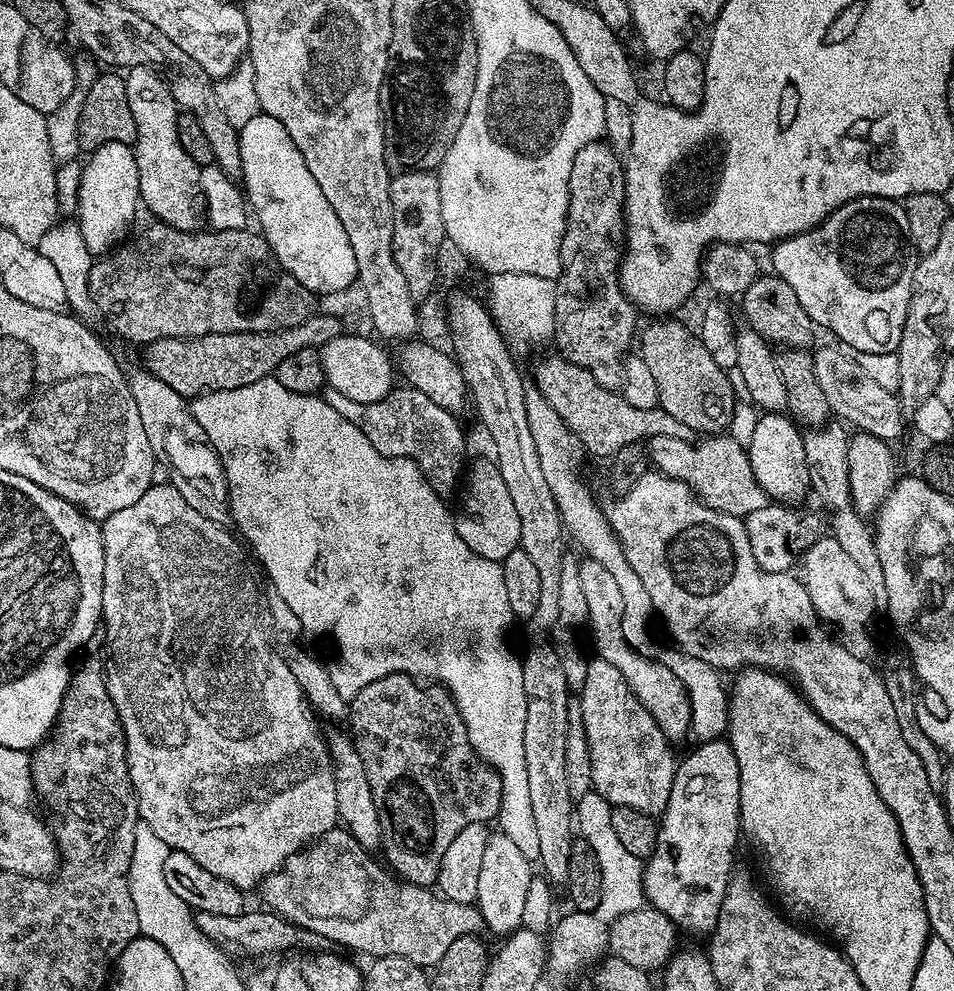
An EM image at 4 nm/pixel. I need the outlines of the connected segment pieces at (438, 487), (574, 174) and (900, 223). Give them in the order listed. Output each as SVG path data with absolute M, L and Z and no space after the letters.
M396 386L386 394L386 398L369 404L354 402L330 387L325 387L322 395L327 404L334 406L334 410L338 410L342 418L346 418L346 422L358 426L358 430L362 430L366 438L375 441L376 448L381 448L387 453L415 454L419 457L420 464L424 465L422 474L430 482L437 496L448 498L452 491L457 491L466 468L464 432L456 421L459 419L453 413L442 410L438 402L426 398L422 390Z
M599 139L595 140L593 144L582 146L582 150L578 150L578 154L574 158L574 166L570 166L570 178L568 179L568 217L566 218L566 226L562 234L562 246L560 247L560 275L556 280L556 305L554 306L556 335L554 337L554 345L556 344L555 351L570 362L574 362L574 366L582 366L586 370L590 370L602 387L609 388L612 392L620 392L624 386L624 362L630 352L628 347L631 344L633 347L634 341L638 336L638 327L636 328L638 309L628 299L627 294L625 294L620 285L622 245L626 240L626 225L624 222L624 164L622 160L616 157L615 150L610 145L604 143L603 139Z
M860 196L856 200L846 202L836 212L831 212L822 223L816 227L800 232L796 236L787 236L785 240L775 241L771 245L772 251L772 268L771 271L782 278L782 282L790 285L790 290L794 290L798 302L802 306L802 310L806 310L806 314L810 314L813 325L825 328L828 332L833 332L837 336L839 343L845 349L851 350L853 353L865 352L866 354L886 354L887 352L895 352L896 347L902 342L902 330L906 322L906 314L910 306L910 294L912 293L912 279L914 278L914 270L918 253L915 246L912 245L910 238L910 222L906 222L906 214L903 207L895 200L887 200L881 196Z

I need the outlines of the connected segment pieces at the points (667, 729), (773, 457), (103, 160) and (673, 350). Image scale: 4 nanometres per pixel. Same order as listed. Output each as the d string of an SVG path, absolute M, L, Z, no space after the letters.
M587 558L579 561L578 578L582 578L582 587L586 603L590 605L588 628L590 640L596 643L595 655L601 660L618 666L622 678L630 686L630 690L650 710L654 722L662 730L662 734L670 742L677 742L683 736L689 735L692 726L692 707L688 691L672 671L661 664L659 659L643 656L642 653L631 648L622 632L622 593L618 591L618 581L610 575L610 570L602 566L602 562L594 562Z
M770 412L761 415L761 420L752 428L752 437L746 440L750 466L754 470L754 478L758 478L758 486L773 501L792 506L804 495L808 496L809 482L806 466L806 446L804 432L787 415Z
M108 142L83 161L81 186L78 190L75 219L78 221L87 250L99 258L115 249L136 220L136 207L141 207L140 179L135 151L120 142Z
M656 318L648 329L641 331L638 336L638 355L646 362L650 369L650 375L654 377L654 383L658 386L658 406L666 410L678 422L686 422L686 426L692 428L696 434L720 434L732 420L732 415L736 412L736 392L732 389L732 384L728 381L729 373L714 358L710 358L710 353L706 351L706 346L702 346L699 335L692 332L684 324L672 320L676 318Z

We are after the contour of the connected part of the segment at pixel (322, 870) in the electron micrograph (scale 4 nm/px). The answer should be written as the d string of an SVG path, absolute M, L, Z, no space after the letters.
M337 826L320 839L312 841L307 848L294 853L286 863L280 865L277 872L271 872L259 885L258 892L264 895L264 900L268 903L265 905L276 915L283 916L290 924L323 936L325 941L332 943L333 940L344 948L365 952L368 958L410 958L410 962L425 970L437 964L454 938L474 936L485 931L484 920L476 904L447 900L432 888L419 888L417 884L401 882L386 871L379 859L374 859L376 858L371 853L358 846L358 842L348 831Z

